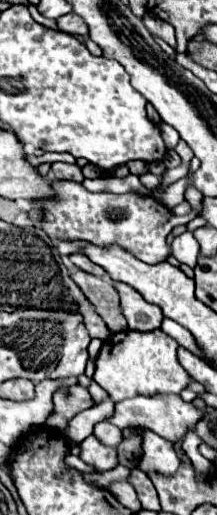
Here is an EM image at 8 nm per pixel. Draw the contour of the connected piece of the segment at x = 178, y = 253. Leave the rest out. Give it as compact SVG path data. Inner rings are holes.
M183 232L181 236L175 236L175 240L171 244L171 254L179 262L183 262L183 264L187 264L187 266L193 268L195 262L197 262L197 256L199 256L199 244L193 238L191 232Z

